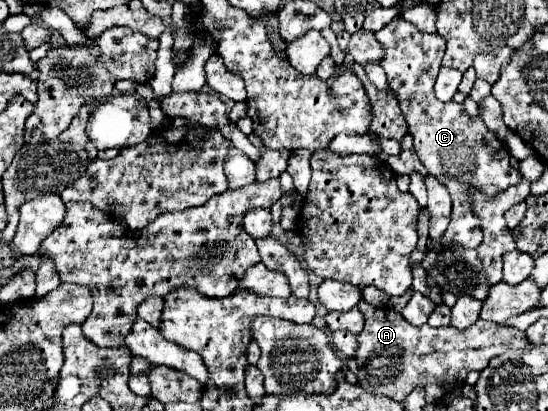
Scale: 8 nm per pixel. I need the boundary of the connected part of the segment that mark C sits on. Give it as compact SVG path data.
M394 18L374 36L384 48L380 64L408 122L408 130L414 138L414 150L428 174L434 174L434 178L450 190L452 220L442 240L458 242L464 248L478 248L482 242L482 228L480 218L472 210L468 190L474 186L488 198L494 198L494 194L500 194L508 186L520 182L520 172L510 166L510 150L506 142L502 142L496 134L490 134L482 118L470 118L464 104L456 104L454 100L440 102L434 96L434 80L438 76L446 46L442 36L424 34L402 18Z

